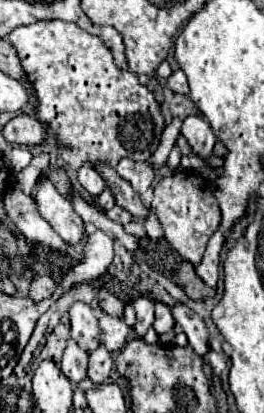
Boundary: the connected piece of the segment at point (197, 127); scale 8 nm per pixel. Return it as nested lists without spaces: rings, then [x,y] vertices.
[[[201,115],[197,117],[187,117],[181,127],[181,135],[187,139],[187,143],[193,149],[193,155],[201,159],[209,159],[213,155],[213,145],[215,145],[215,133],[209,125],[209,121]]]

